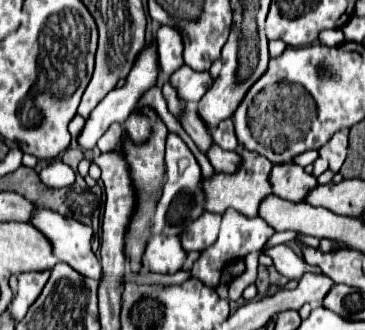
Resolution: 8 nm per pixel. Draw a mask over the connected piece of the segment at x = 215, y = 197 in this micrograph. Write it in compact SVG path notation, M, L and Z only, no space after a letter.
M241 144L237 146L237 154L241 156L241 166L235 174L215 172L211 178L201 180L201 190L205 194L205 210L207 212L223 214L223 210L235 208L237 212L241 212L245 216L257 216L257 204L261 204L261 198L265 198L265 194L271 194L267 174L273 168L273 164L267 158L263 158L261 154L243 148Z

